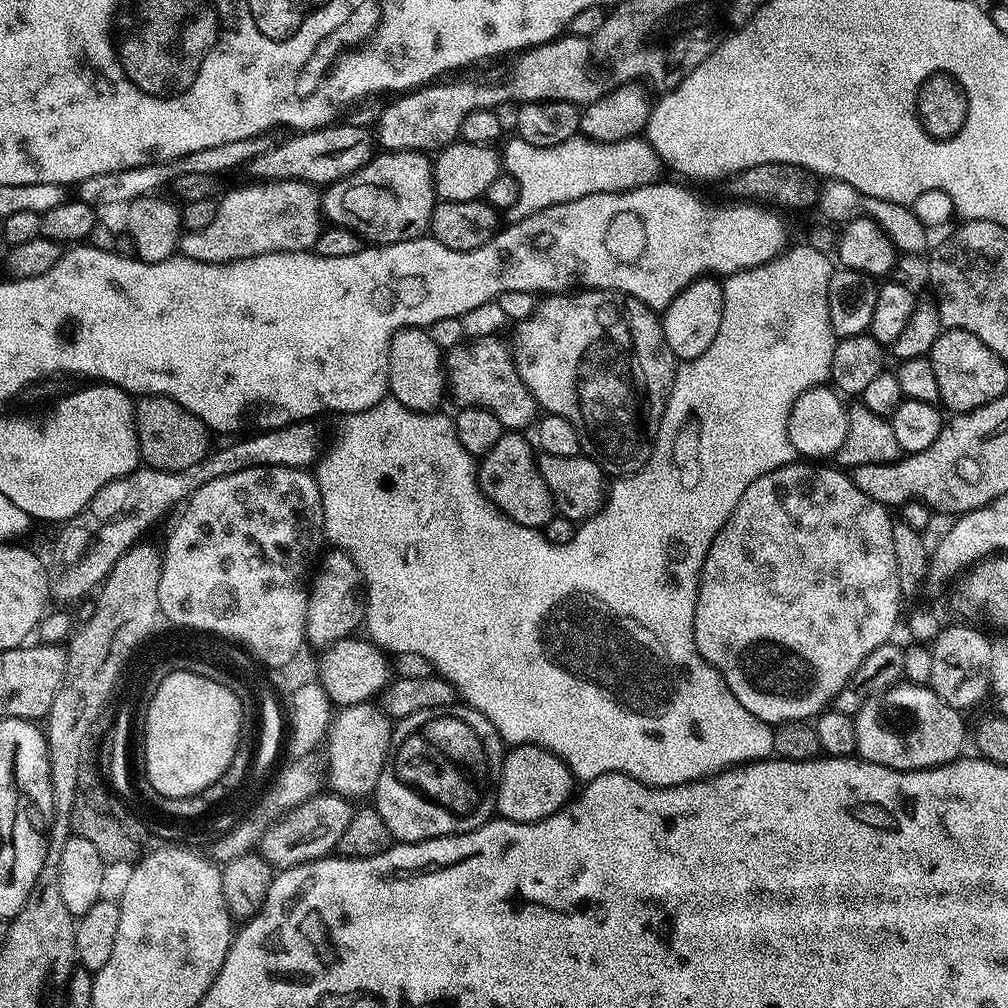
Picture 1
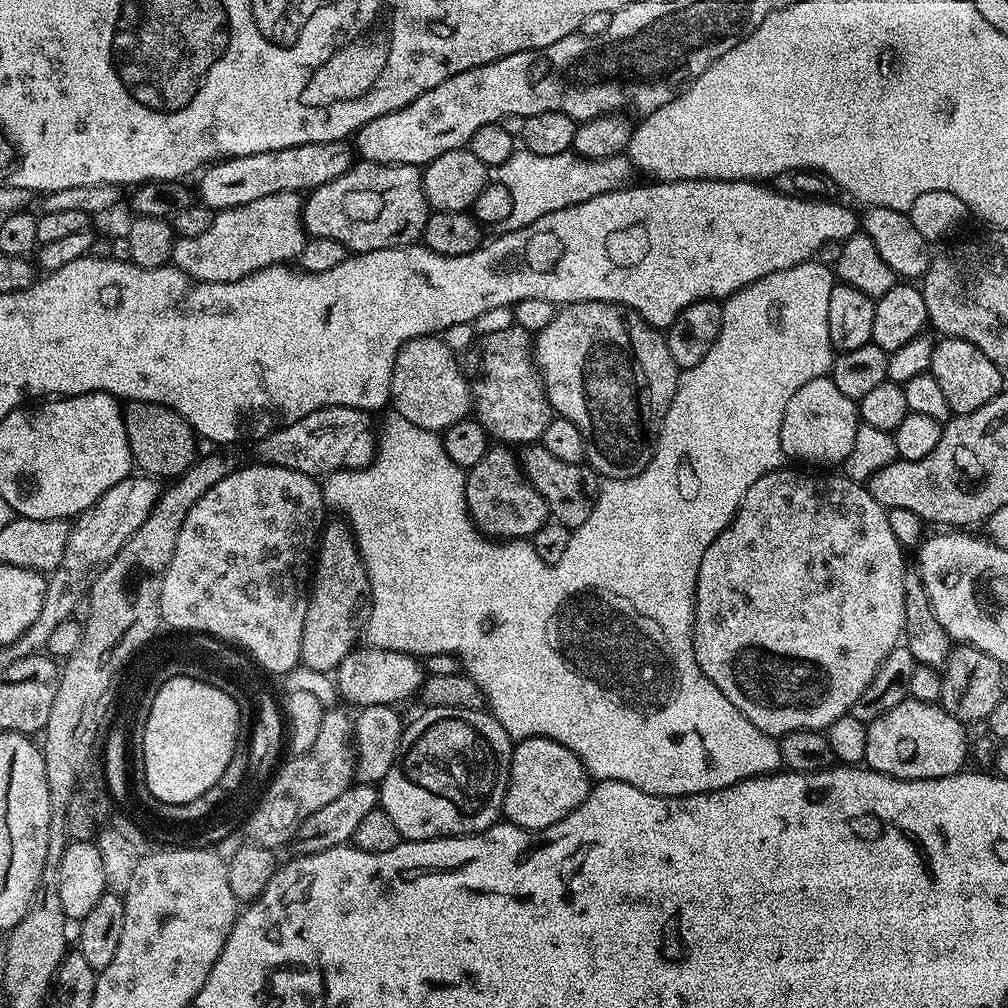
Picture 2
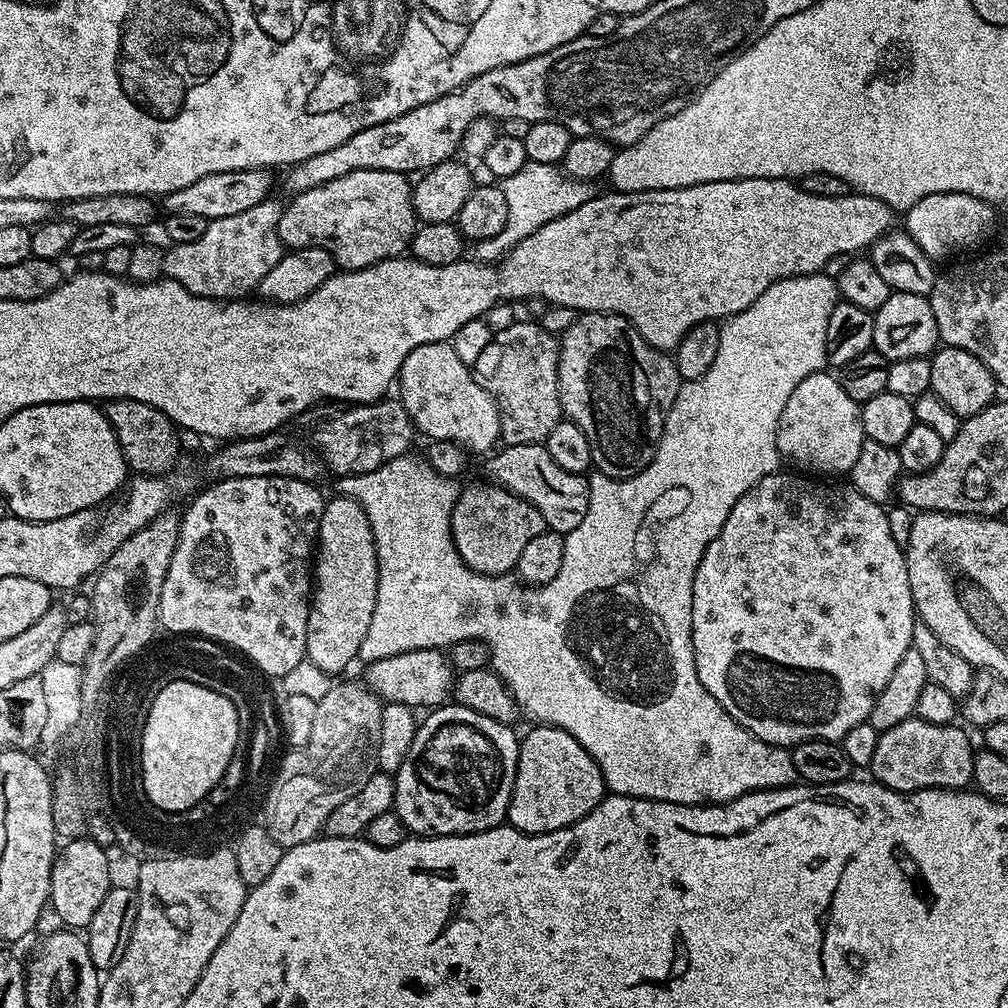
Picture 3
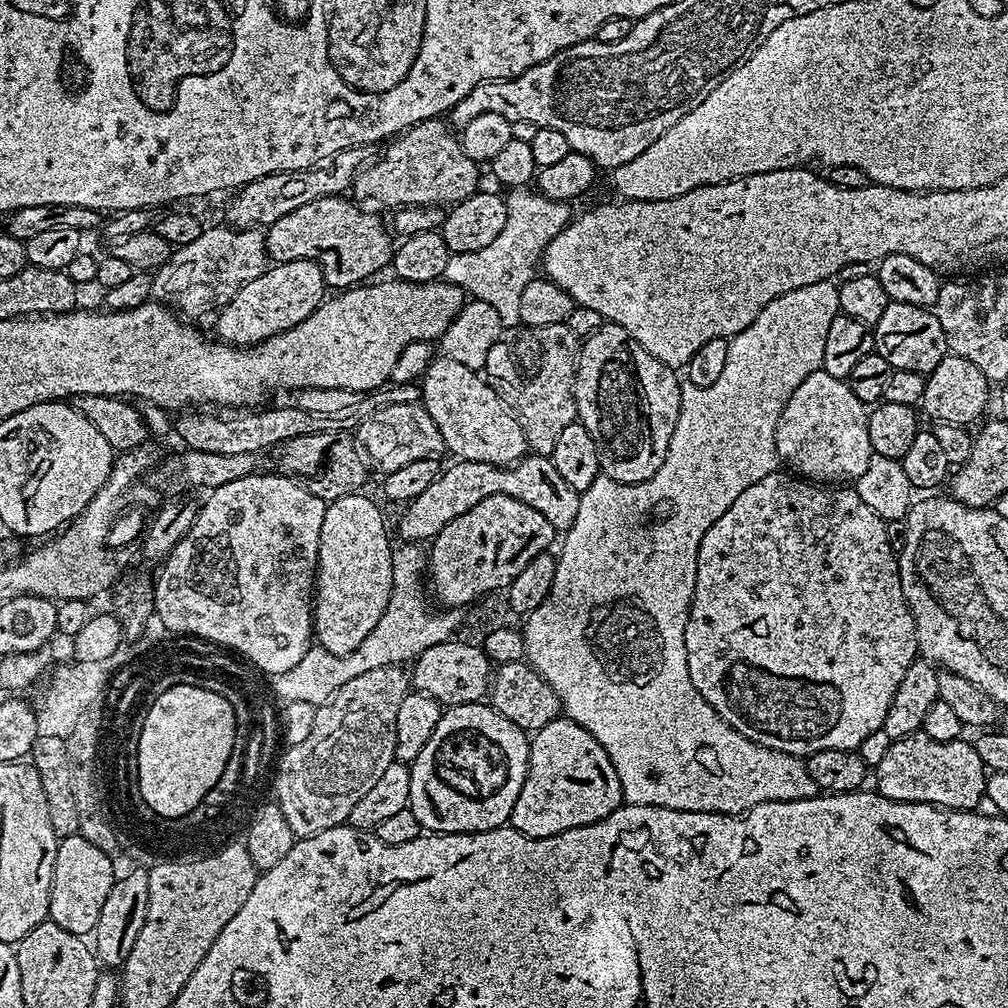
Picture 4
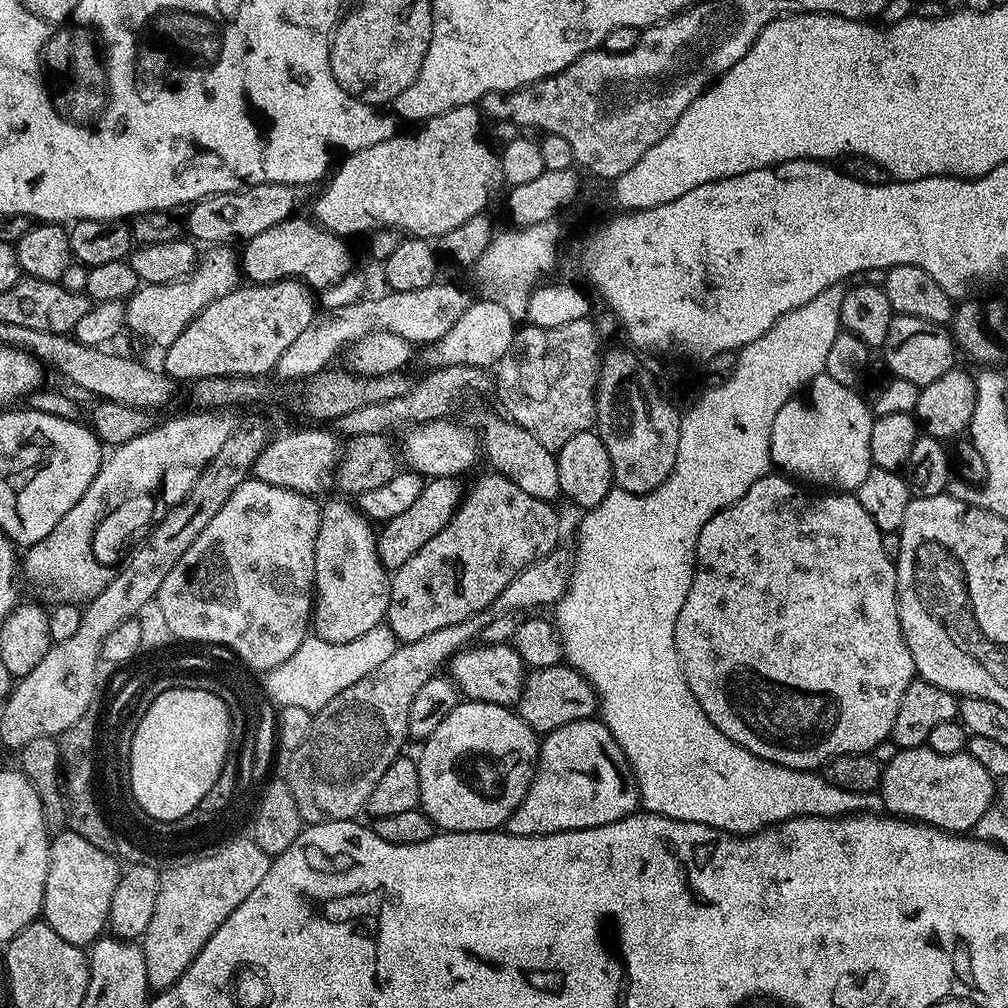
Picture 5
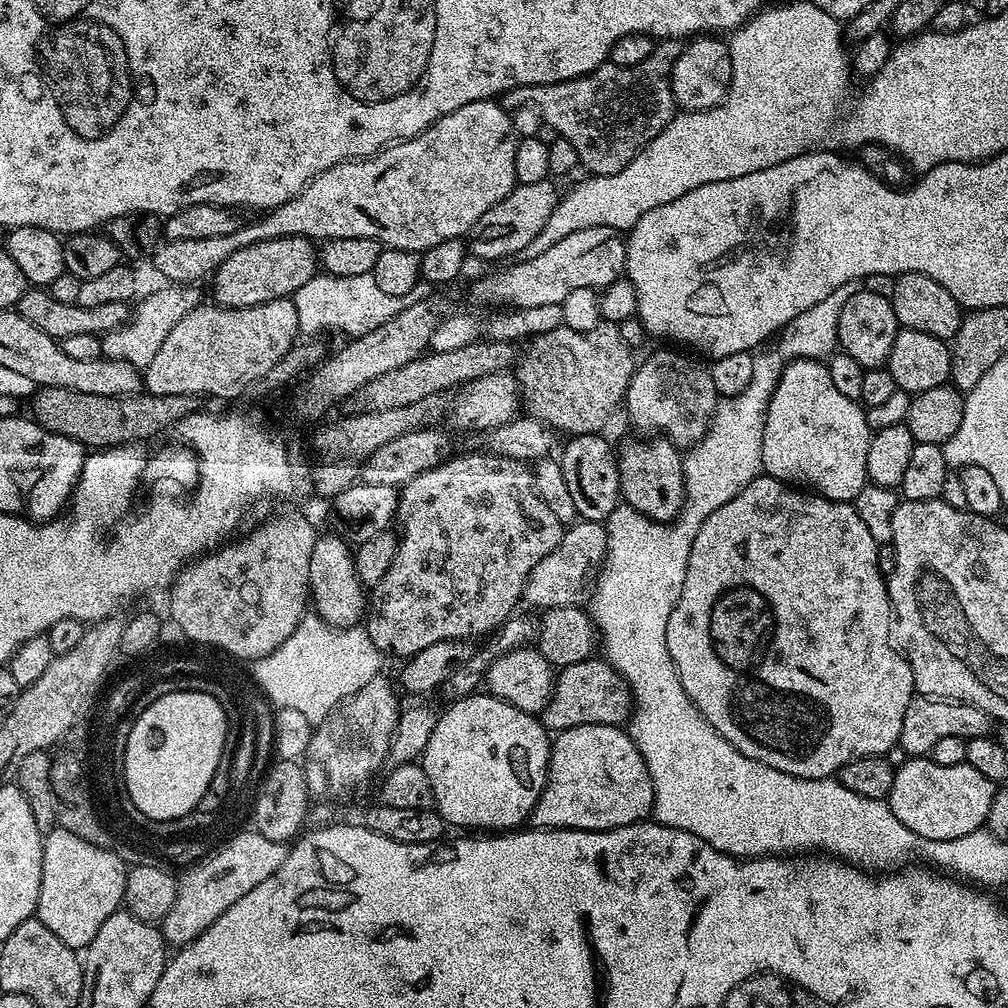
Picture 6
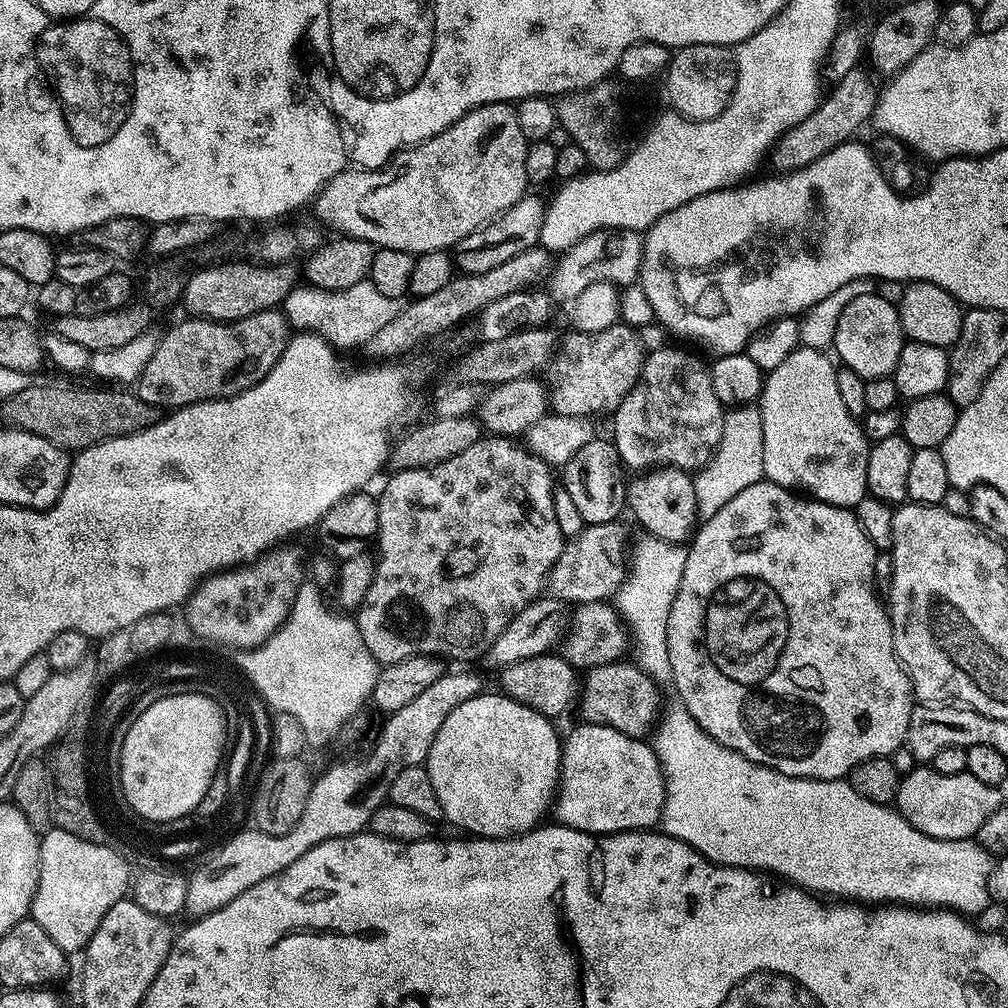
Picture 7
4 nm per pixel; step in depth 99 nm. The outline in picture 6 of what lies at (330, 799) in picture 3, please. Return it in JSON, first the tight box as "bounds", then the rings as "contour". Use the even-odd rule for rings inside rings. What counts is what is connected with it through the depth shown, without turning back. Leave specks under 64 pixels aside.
{"bounds":[302,521,608,797],"contour":[[[575,521],[572,525],[569,525],[563,534],[563,538],[559,540],[558,546],[546,554],[545,558],[542,558],[541,562],[538,562],[537,566],[534,566],[534,570],[528,575],[527,582],[524,584],[523,601],[536,607],[539,610],[547,610],[556,607],[575,606],[581,603],[582,596],[587,593],[589,582],[595,575],[595,572],[601,567],[604,561],[604,556],[608,548],[608,533],[605,525],[599,521]],[[377,678],[366,682],[362,690],[355,692],[349,700],[343,700],[321,724],[315,725],[310,746],[302,758],[302,767],[306,786],[313,797],[316,796],[348,796],[362,787],[380,767],[384,760],[389,759],[392,750],[392,739],[400,721],[402,703],[396,697],[396,692],[384,681]]]}

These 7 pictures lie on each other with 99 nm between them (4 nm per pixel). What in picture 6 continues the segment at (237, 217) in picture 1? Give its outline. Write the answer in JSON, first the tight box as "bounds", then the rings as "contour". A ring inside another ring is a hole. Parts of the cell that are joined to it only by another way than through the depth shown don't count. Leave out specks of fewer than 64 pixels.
{"bounds":[100,287,202,370],"contour":[[[164,287],[168,288],[160,288],[157,292],[150,293],[137,308],[134,308],[129,315],[127,324],[107,333],[101,339],[100,350],[107,359],[130,362],[138,370],[143,370],[152,361],[154,354],[158,354],[158,349],[162,346],[162,342],[166,342],[170,330],[174,330],[174,326],[178,326],[178,322],[182,322],[182,318],[186,318],[186,314],[190,314],[190,310],[194,310],[202,303],[199,287]]]}

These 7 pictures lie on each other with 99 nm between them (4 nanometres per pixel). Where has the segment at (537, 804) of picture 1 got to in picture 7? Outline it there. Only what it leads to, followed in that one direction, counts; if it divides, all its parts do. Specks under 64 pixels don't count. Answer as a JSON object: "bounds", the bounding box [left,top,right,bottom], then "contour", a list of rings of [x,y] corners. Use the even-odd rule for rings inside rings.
{"bounds":[554,722,666,834],"contour":[[[580,722],[580,725],[573,730],[569,736],[565,735],[562,740],[562,751],[560,754],[560,782],[558,785],[558,797],[554,802],[554,816],[559,823],[565,824],[567,828],[573,828],[579,832],[591,832],[593,834],[607,834],[610,832],[643,832],[652,830],[659,825],[660,815],[664,809],[664,799],[666,790],[664,789],[664,771],[660,769],[660,763],[656,757],[655,749],[651,743],[643,739],[627,737],[626,734],[620,733],[604,724],[591,724]]]}

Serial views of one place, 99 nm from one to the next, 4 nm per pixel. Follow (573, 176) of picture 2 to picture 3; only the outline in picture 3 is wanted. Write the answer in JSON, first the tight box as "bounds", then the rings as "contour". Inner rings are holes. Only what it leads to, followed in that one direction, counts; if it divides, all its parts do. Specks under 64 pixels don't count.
{"bounds":[473,161,596,262],"contour":[[[529,161],[524,164],[522,170],[512,174],[502,182],[506,194],[506,204],[509,213],[506,218],[506,226],[502,232],[494,238],[484,239],[475,243],[473,255],[480,262],[498,262],[517,245],[518,242],[534,234],[541,229],[546,222],[553,221],[570,210],[577,209],[586,201],[592,200],[596,195],[595,185],[589,181],[574,180],[567,177],[563,171],[553,164],[534,163]]]}

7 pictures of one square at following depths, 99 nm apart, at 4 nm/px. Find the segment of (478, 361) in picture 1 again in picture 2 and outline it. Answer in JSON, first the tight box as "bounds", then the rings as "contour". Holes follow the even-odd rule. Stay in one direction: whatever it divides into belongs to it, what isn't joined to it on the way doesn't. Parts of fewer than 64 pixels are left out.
{"bounds":[470,348,554,446],"contour":[[[492,348],[484,356],[484,373],[470,384],[474,401],[474,416],[484,425],[489,437],[504,446],[527,446],[539,441],[554,413],[548,395],[544,393],[544,381],[540,379],[540,369],[536,367],[533,353],[524,348]]]}

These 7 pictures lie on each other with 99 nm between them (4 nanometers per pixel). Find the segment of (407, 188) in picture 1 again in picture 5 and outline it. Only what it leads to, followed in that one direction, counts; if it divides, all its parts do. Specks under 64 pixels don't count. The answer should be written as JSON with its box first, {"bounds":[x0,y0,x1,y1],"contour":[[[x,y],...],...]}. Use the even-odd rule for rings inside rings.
{"bounds":[242,218,353,290],"contour":[[[289,218],[262,230],[243,245],[242,272],[251,283],[269,284],[279,280],[303,280],[313,290],[323,290],[338,283],[353,271],[352,256],[343,239],[327,232],[321,224],[311,218],[296,220]]]}

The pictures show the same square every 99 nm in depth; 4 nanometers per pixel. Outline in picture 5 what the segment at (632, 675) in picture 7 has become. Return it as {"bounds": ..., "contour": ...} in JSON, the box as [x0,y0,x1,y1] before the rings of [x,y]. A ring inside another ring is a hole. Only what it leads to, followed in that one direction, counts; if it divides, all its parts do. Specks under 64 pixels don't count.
{"bounds":[516,664,598,736],"contour":[[[567,664],[533,669],[524,681],[522,697],[516,705],[516,713],[530,725],[537,735],[545,736],[558,726],[572,721],[591,719],[598,708],[596,692],[592,684],[580,672]]]}

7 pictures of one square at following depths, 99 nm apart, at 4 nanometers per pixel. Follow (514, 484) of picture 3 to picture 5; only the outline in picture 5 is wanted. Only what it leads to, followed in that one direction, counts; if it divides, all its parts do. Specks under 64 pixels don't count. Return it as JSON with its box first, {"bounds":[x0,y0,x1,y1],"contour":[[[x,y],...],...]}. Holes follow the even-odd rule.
{"bounds":[376,476,466,570],"contour":[[[434,476],[425,483],[422,494],[418,494],[417,500],[407,508],[402,514],[398,514],[398,518],[390,518],[383,521],[379,525],[376,532],[376,549],[378,550],[378,558],[384,568],[387,570],[395,570],[402,567],[410,558],[414,558],[414,554],[418,554],[418,550],[422,548],[434,536],[438,534],[438,530],[442,530],[446,524],[456,513],[460,507],[461,499],[466,491],[465,485],[460,485],[461,481],[454,476]]]}

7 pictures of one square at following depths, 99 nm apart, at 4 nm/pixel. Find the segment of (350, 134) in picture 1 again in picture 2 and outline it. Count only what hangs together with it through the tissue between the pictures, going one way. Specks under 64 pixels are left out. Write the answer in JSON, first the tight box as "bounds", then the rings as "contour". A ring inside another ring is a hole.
{"bounds":[199,140,354,210],"contour":[[[335,140],[325,144],[303,144],[282,150],[270,150],[262,154],[232,156],[228,160],[215,161],[199,173],[199,203],[213,210],[234,206],[246,206],[257,198],[266,198],[279,192],[307,193],[342,174],[354,163],[354,148],[351,143]]]}

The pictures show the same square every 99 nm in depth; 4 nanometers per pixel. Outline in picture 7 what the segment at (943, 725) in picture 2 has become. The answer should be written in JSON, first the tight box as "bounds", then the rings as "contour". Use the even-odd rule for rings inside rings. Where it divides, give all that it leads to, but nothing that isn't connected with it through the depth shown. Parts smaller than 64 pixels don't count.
{"bounds":[894,766,1002,840],"contour":[[[918,766],[901,775],[894,807],[914,830],[922,830],[922,834],[930,834],[930,838],[967,840],[975,837],[982,822],[1002,807],[1000,794],[1000,788],[986,786],[986,782],[978,782],[978,778],[968,772],[938,774],[938,770],[930,766]]]}

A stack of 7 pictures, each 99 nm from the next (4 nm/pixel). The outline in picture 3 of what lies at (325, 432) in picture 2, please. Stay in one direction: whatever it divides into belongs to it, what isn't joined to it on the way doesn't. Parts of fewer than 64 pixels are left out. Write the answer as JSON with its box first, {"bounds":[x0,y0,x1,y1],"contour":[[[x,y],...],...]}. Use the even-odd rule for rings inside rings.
{"bounds":[312,398,414,477],"contour":[[[396,398],[377,400],[375,404],[357,404],[332,416],[316,433],[312,440],[321,461],[337,477],[361,476],[378,470],[386,462],[405,455],[412,444],[414,425],[404,405]]]}

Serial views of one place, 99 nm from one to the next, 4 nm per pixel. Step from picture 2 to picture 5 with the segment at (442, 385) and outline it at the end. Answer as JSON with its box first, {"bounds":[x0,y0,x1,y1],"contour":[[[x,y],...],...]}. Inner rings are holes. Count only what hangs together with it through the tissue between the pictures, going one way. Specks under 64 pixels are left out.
{"bounds":[478,416,561,503],"contour":[[[488,416],[478,427],[478,436],[482,441],[482,452],[488,455],[499,475],[510,478],[520,490],[530,494],[531,497],[553,503],[561,495],[558,482],[558,468],[555,453],[546,450],[542,442],[524,427],[513,424],[511,420],[500,416]]]}

